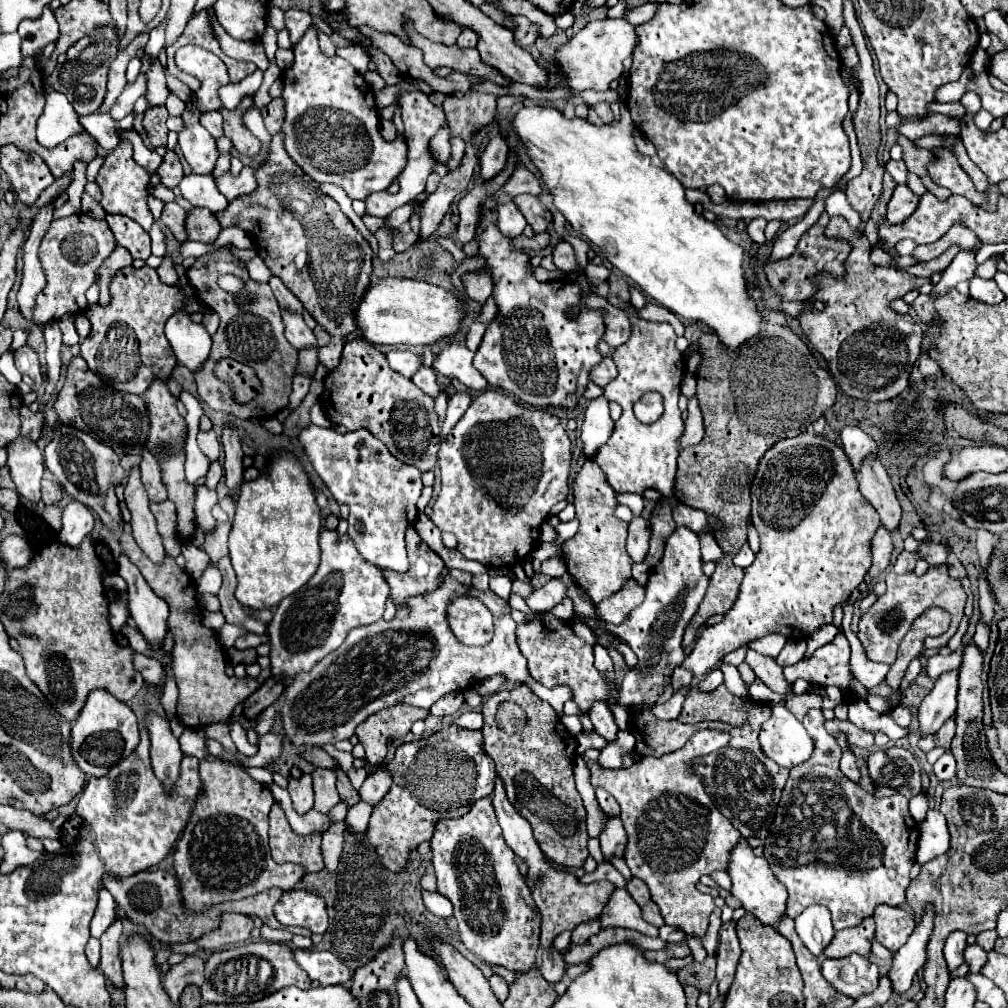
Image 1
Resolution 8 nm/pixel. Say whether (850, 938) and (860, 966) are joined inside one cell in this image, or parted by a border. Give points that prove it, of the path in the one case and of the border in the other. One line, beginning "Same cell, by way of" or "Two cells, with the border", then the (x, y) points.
Two cells, with the border (822, 957), (838, 959), (845, 958), (846, 956), (855, 953), (860, 954), (860, 956), (868, 957)

